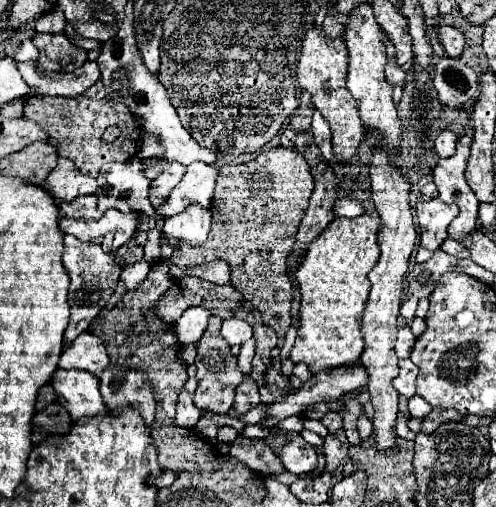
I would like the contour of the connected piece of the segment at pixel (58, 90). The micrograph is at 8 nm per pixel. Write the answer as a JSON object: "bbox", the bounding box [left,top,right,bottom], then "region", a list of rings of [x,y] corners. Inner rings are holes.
{"bbox":[17,62,101,96],"region":[[[17,62],[17,68],[21,76],[35,86],[35,96],[37,94],[51,94],[51,96],[75,96],[93,86],[101,72],[97,62],[85,62],[79,70],[71,74],[57,74],[57,72],[47,72],[41,70],[38,62]]]}

